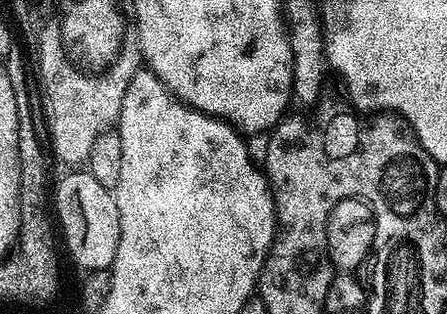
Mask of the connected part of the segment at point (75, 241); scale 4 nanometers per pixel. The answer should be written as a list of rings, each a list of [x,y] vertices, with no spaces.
[[[90,171],[64,173],[55,185],[55,193],[53,185],[53,209],[59,212],[59,225],[67,240],[67,249],[83,271],[110,270],[119,242],[119,212],[114,192],[101,187]]]

